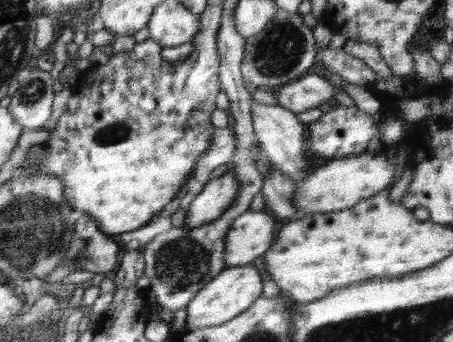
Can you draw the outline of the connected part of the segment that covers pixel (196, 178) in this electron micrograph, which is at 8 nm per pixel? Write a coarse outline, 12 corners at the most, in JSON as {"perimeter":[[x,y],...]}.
{"perimeter":[[234,125],[215,128],[212,143],[187,184],[199,195],[236,150]]}

